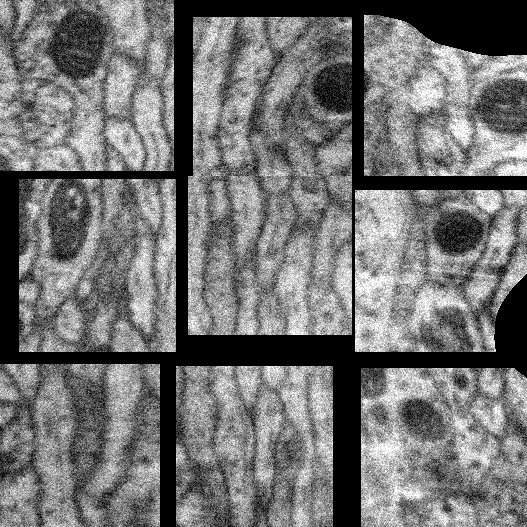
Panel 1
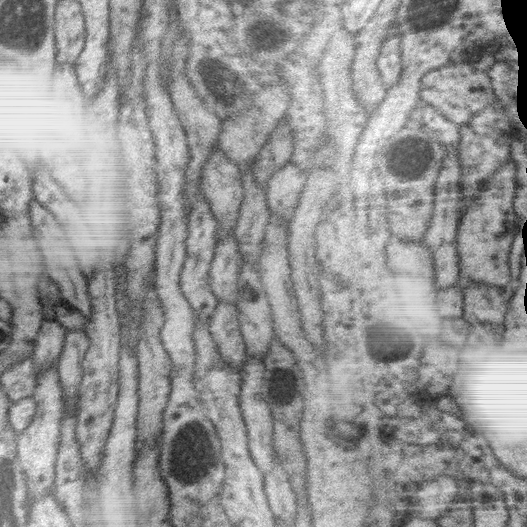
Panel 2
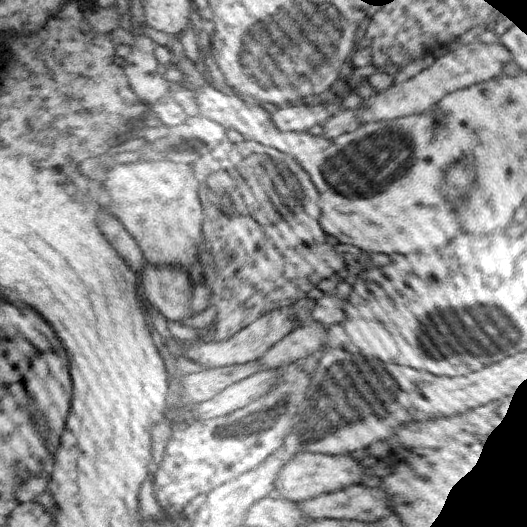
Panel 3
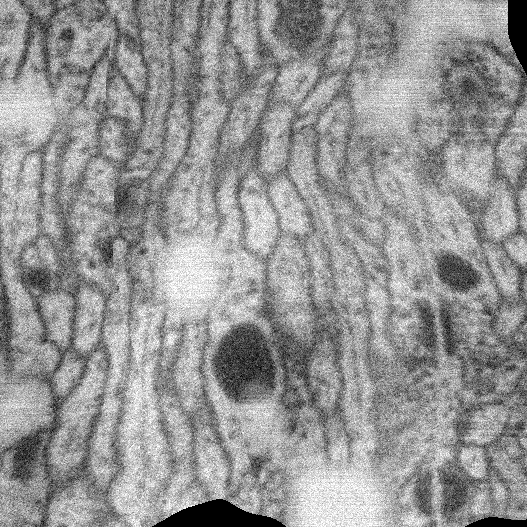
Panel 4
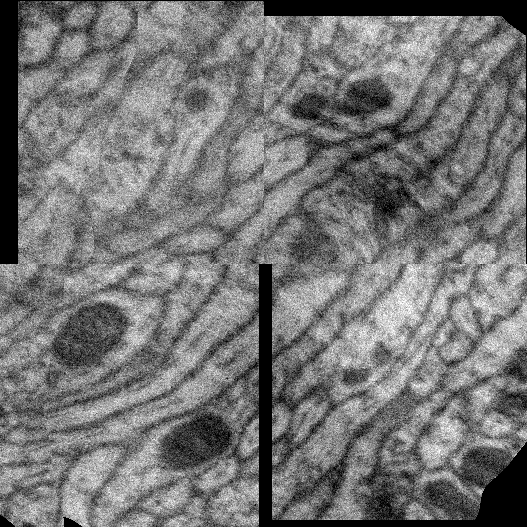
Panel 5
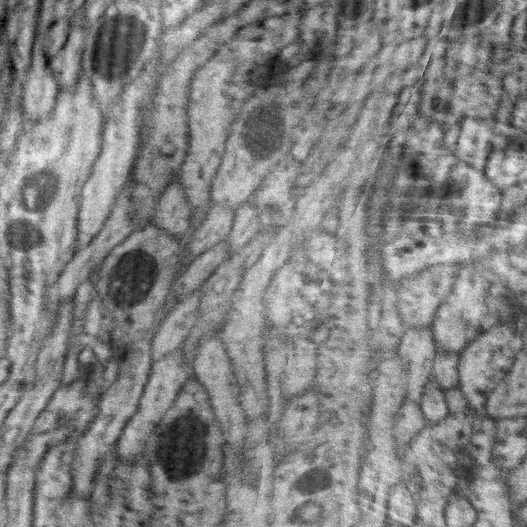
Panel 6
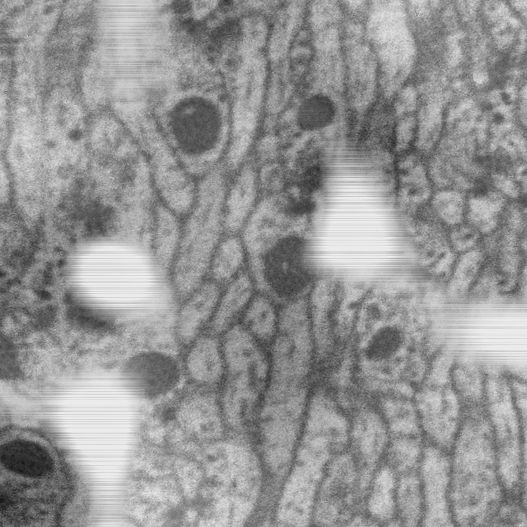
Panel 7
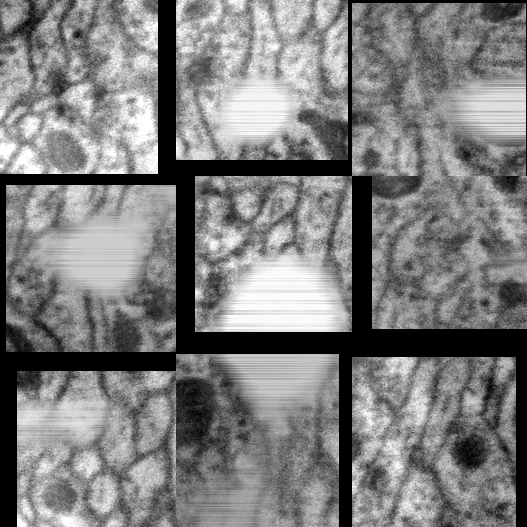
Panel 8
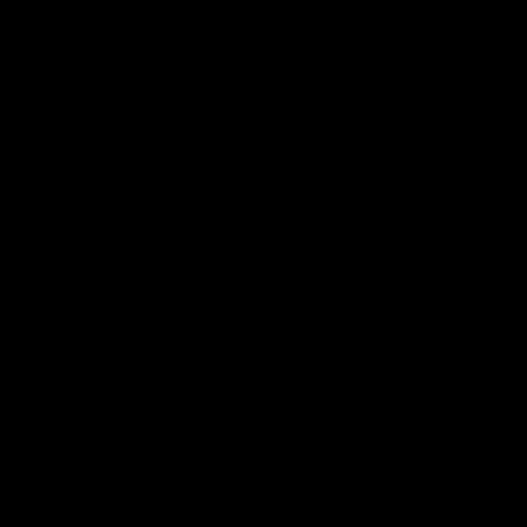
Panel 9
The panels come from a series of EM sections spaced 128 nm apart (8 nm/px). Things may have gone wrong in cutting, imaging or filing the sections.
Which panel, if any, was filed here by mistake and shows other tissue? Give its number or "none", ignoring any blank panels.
3

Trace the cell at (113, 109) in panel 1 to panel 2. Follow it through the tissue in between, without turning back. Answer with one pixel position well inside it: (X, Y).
(69, 29)

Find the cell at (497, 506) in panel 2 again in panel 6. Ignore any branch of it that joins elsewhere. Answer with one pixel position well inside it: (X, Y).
(462, 514)

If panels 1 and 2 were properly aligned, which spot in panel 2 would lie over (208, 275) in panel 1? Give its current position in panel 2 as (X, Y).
(170, 276)

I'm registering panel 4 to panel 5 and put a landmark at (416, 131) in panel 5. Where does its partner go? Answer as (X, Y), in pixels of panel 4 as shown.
(181, 364)

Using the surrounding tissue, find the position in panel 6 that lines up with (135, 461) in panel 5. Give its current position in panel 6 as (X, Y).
(147, 12)

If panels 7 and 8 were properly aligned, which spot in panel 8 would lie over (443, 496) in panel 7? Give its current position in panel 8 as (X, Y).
(262, 34)

